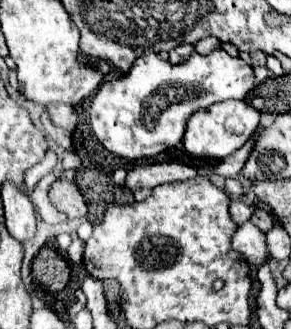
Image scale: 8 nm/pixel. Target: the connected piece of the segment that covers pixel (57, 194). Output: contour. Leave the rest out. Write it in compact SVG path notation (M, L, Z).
M66 179L54 181L54 185L50 187L50 201L60 213L68 215L70 219L84 217L88 213L82 193L72 181L66 181Z

